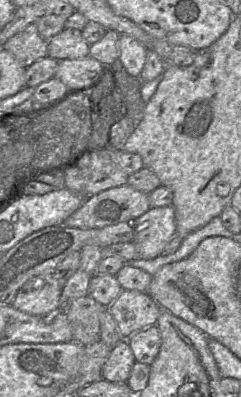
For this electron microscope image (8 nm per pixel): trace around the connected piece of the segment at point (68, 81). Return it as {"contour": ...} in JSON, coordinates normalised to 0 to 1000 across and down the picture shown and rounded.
{"contour":[[[361,141],[332,149],[241,151],[224,194],[274,214],[290,229],[373,229],[411,204],[432,164]]]}

